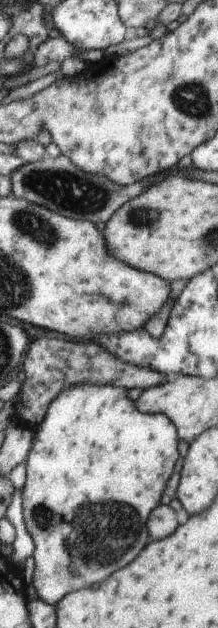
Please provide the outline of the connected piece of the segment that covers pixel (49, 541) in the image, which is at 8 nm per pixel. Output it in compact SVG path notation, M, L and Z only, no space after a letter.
M77 384L77 386L63 390L49 404L47 414L35 431L35 440L27 456L26 480L22 488L22 505L26 526L35 544L35 550L32 554L35 560L32 586L34 586L39 599L56 606L69 593L89 588L91 584L97 584L97 582L103 582L115 570L121 570L131 560L135 560L139 556L139 552L145 548L145 544L149 542L147 518L149 518L151 511L160 505L161 494L163 494L167 482L172 478L171 474L173 474L177 458L179 458L179 438L177 438L178 432L175 432L175 423L172 419L161 413L149 414L137 410L135 400L131 400L127 396L127 390L119 388L119 386L111 386L111 384Z

